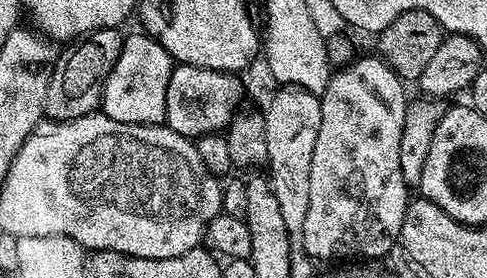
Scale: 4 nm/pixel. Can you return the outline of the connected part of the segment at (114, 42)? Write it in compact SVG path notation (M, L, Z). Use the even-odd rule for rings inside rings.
M120 28L96 29L60 50L57 64L53 66L53 74L47 83L45 117L48 120L79 119L100 106L105 80L107 75L111 75L111 67L115 67L115 59L119 59L119 51L125 42L121 32Z

